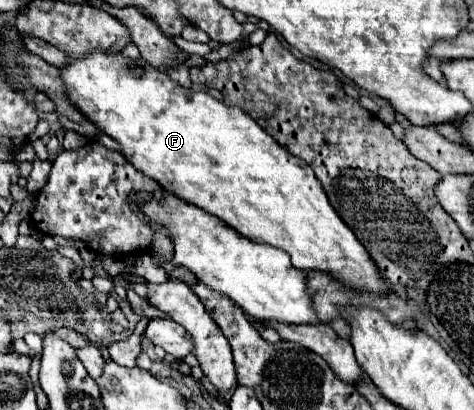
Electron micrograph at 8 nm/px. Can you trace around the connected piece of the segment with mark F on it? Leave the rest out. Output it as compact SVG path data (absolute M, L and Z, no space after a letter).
M94 52L82 60L72 60L62 68L62 80L78 110L82 110L104 134L120 142L128 162L156 180L166 192L216 214L254 242L286 250L292 258L292 266L300 270L336 274L336 278L348 282L348 286L364 286L366 290L384 290L384 286L388 286L380 270L376 270L376 262L372 262L368 250L330 206L314 170L304 160L284 150L248 114L244 114L244 110L226 106L206 92L192 94L172 82L166 72L152 68L144 60L124 58L122 54Z

